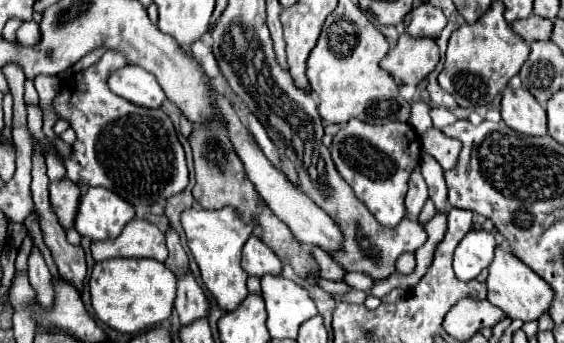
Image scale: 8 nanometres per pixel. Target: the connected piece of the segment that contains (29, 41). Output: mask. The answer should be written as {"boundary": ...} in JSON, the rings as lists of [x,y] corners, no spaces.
{"boundary":[[[34,20],[23,22],[16,32],[16,37],[22,45],[36,47],[41,37],[39,23]]]}

